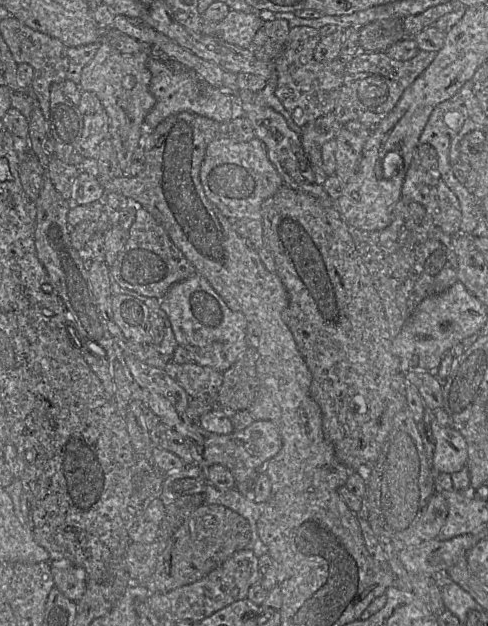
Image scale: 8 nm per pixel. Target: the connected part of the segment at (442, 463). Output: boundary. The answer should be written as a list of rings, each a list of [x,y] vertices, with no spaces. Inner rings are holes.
[[[435,418],[430,424],[435,448],[430,461],[436,473],[458,472],[466,467],[467,443],[463,435],[452,426],[444,426]]]

